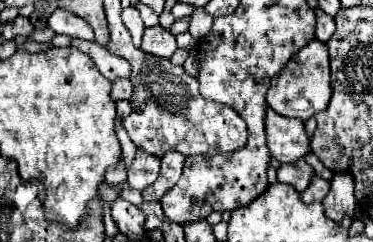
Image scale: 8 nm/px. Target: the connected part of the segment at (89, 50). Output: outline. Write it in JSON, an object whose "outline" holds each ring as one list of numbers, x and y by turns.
{"outline":[[72,39,72,45,76,49,82,49,82,53,90,55,98,67,98,71,108,79,114,81,118,77,126,77,130,79,130,63,118,55,112,55,106,47,98,47,92,41,84,41,84,39]]}

